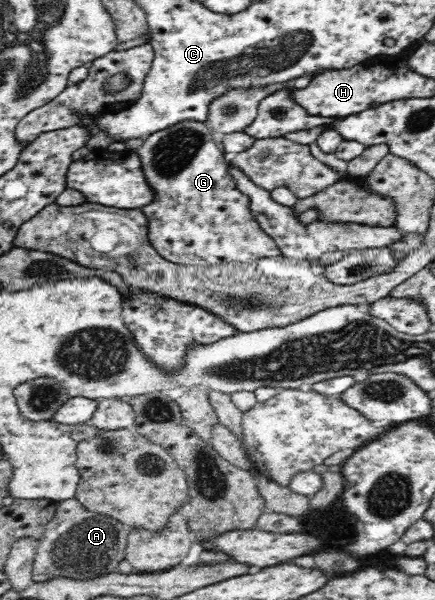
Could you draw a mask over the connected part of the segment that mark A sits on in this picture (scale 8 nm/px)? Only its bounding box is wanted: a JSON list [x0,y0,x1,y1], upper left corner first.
[33,498,131,582]

